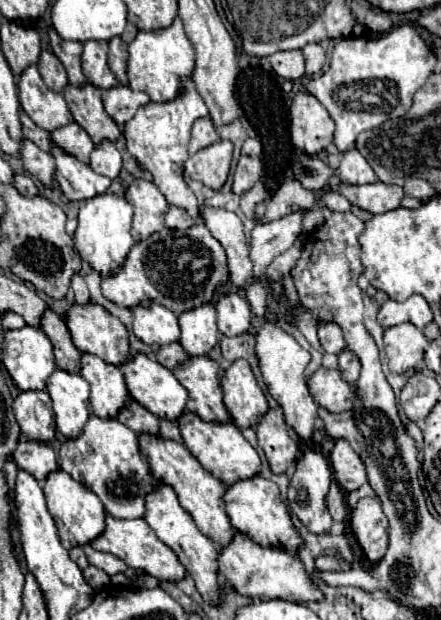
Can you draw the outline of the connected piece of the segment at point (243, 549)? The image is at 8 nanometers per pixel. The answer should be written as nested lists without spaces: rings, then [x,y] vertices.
[[[237,534],[227,548],[219,554],[219,570],[231,586],[251,598],[251,600],[297,600],[297,602],[317,602],[321,600],[321,590],[317,582],[301,568],[301,560],[281,548],[261,548],[257,542],[245,534]]]

